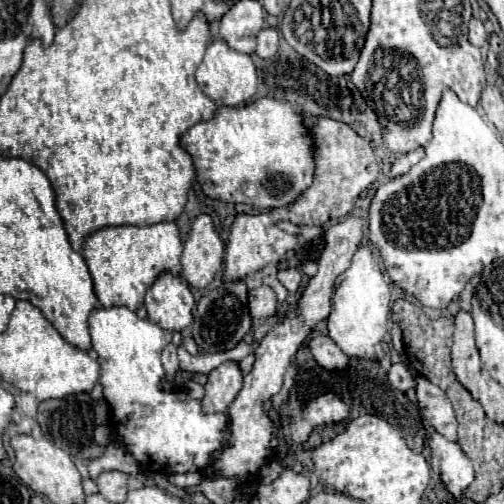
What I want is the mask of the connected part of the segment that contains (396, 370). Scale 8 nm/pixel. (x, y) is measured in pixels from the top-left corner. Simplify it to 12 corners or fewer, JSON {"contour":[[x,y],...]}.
{"contour":[[405,363],[391,365],[387,377],[403,393],[415,387]]}

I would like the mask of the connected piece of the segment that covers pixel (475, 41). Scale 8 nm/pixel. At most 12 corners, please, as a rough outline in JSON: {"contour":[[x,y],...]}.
{"contour":[[479,19],[469,21],[469,43],[483,47],[485,27]]}

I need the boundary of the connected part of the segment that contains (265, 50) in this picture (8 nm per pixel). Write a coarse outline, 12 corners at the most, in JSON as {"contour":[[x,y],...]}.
{"contour":[[277,29],[257,35],[257,55],[267,59],[279,49]]}

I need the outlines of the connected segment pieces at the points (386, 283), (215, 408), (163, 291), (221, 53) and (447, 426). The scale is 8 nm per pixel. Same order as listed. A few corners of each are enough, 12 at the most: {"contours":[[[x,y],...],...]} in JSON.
{"contours":[[[363,245],[339,277],[329,337],[349,357],[381,359],[395,301],[414,296]],[[235,361],[209,373],[203,411],[225,413],[243,387]],[[173,273],[147,289],[149,321],[167,331],[193,323],[193,293]],[[215,39],[195,71],[199,87],[233,107],[257,91],[251,55]],[[417,377],[421,417],[449,441],[457,419],[445,391]]]}

